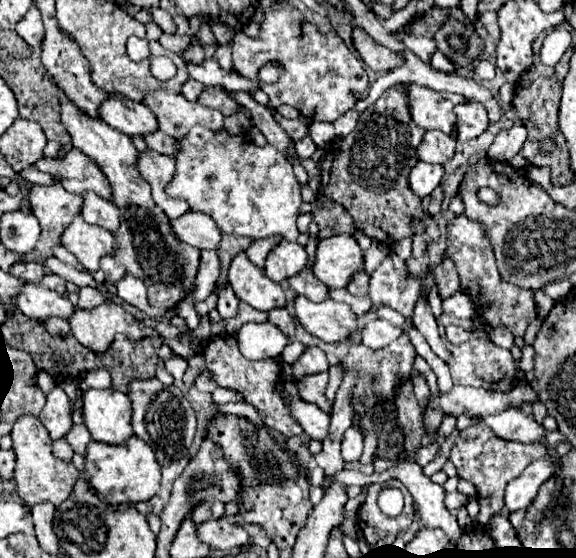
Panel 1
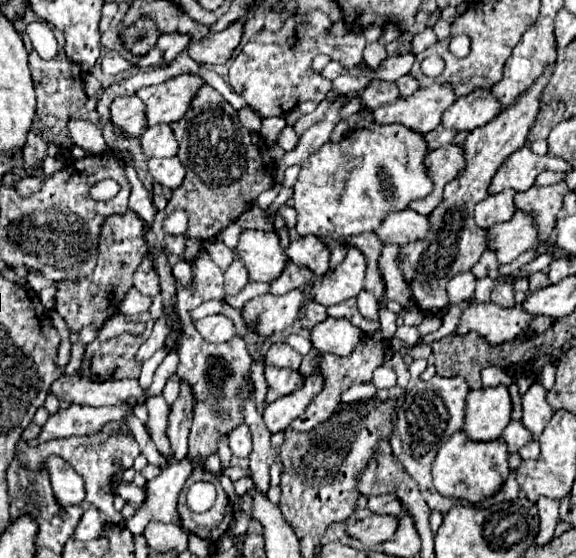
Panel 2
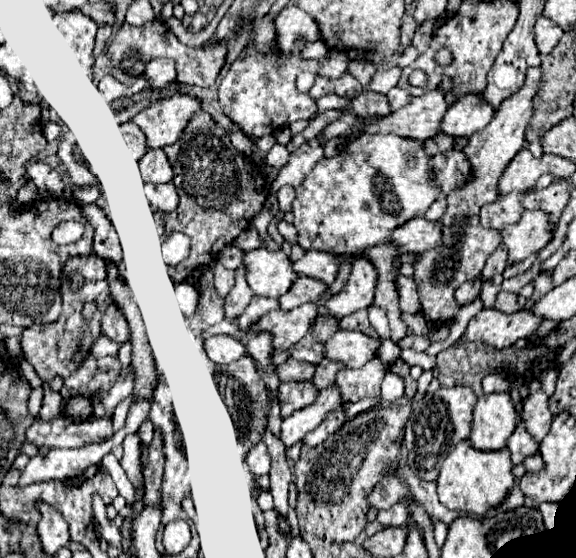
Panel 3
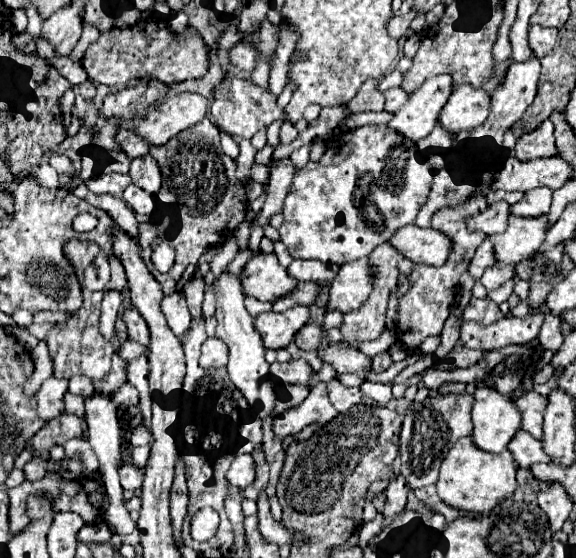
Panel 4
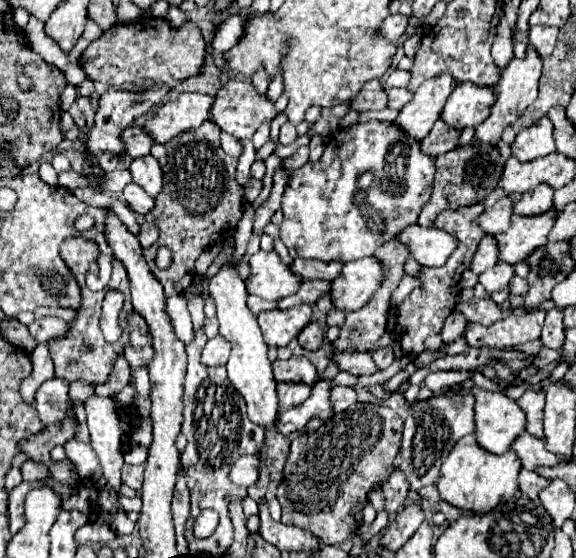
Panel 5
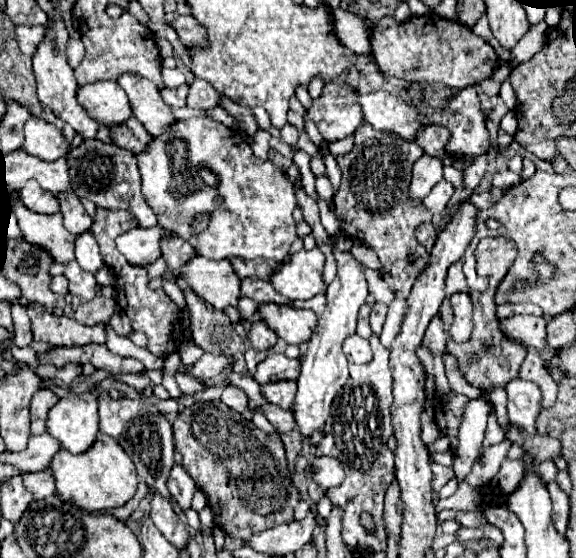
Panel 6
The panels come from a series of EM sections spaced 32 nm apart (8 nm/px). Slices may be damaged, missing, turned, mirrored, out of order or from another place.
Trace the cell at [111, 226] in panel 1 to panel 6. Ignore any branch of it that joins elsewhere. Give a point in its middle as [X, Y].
[74, 218]

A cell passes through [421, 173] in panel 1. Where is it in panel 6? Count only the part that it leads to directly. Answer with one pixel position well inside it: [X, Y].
[435, 203]

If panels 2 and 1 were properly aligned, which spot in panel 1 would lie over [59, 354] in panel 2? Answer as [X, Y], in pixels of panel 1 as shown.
[533, 361]

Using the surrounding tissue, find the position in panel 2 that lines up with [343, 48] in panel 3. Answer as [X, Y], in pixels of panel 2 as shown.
[360, 31]

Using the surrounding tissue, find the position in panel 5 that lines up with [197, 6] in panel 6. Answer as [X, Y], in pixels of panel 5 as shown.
[378, 6]

